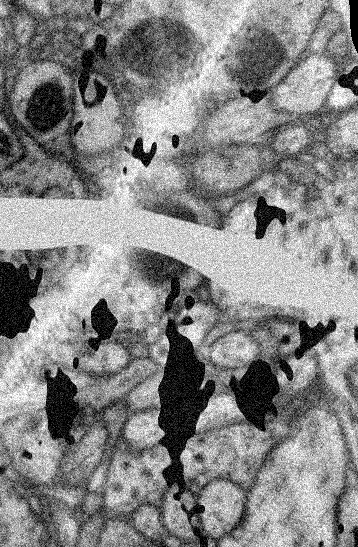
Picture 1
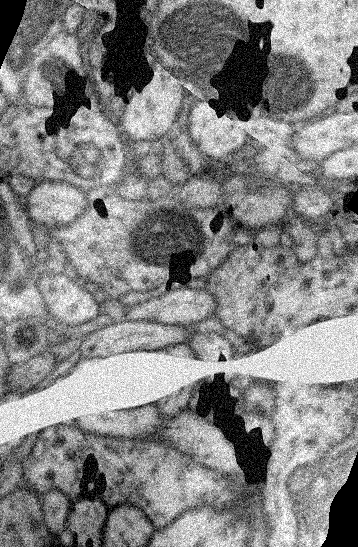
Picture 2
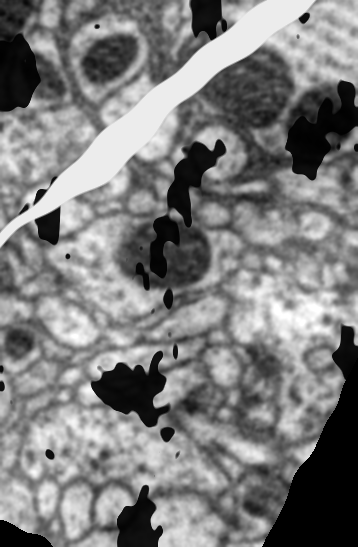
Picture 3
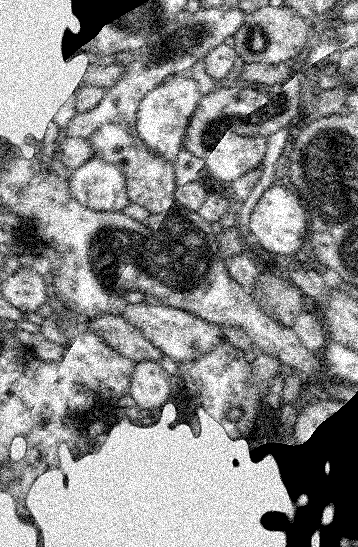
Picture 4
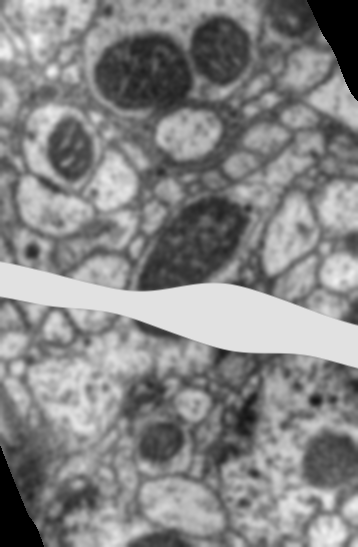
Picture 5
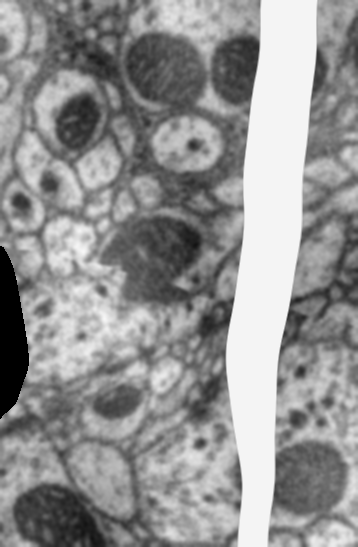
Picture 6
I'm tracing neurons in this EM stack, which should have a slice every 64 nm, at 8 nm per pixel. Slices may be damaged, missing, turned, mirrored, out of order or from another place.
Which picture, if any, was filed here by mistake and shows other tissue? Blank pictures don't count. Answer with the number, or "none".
none

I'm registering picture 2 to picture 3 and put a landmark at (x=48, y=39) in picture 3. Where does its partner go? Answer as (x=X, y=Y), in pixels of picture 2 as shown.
(x=70, y=46)

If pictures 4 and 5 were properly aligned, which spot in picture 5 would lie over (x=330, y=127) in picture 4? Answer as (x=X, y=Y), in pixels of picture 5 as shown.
(x=97, y=75)

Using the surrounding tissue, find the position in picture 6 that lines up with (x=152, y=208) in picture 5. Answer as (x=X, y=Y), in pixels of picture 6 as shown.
(x=121, y=199)

